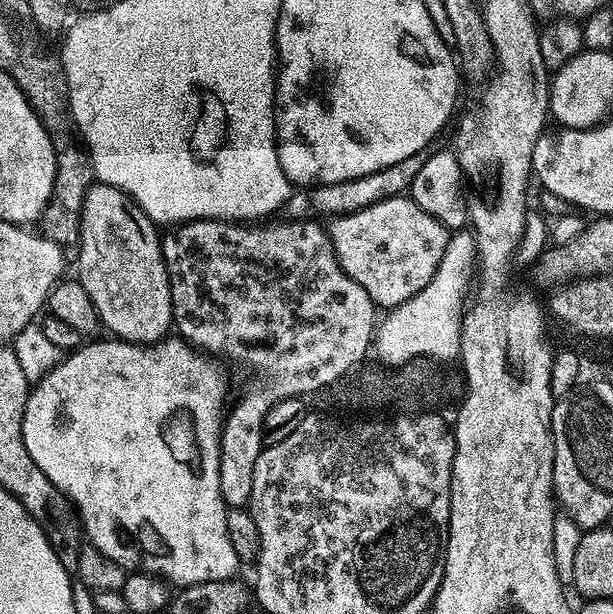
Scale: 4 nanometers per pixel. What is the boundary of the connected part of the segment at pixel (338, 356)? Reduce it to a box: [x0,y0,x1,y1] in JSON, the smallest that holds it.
[161,218,376,508]

